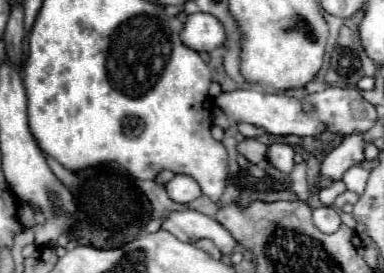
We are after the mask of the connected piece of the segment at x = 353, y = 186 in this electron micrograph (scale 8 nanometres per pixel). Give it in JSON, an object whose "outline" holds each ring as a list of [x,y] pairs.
{"outline":[[[352,166],[344,172],[342,180],[346,182],[348,190],[356,192],[356,194],[362,194],[364,188],[366,188],[366,180],[368,180],[368,170],[362,168],[362,166]]]}

